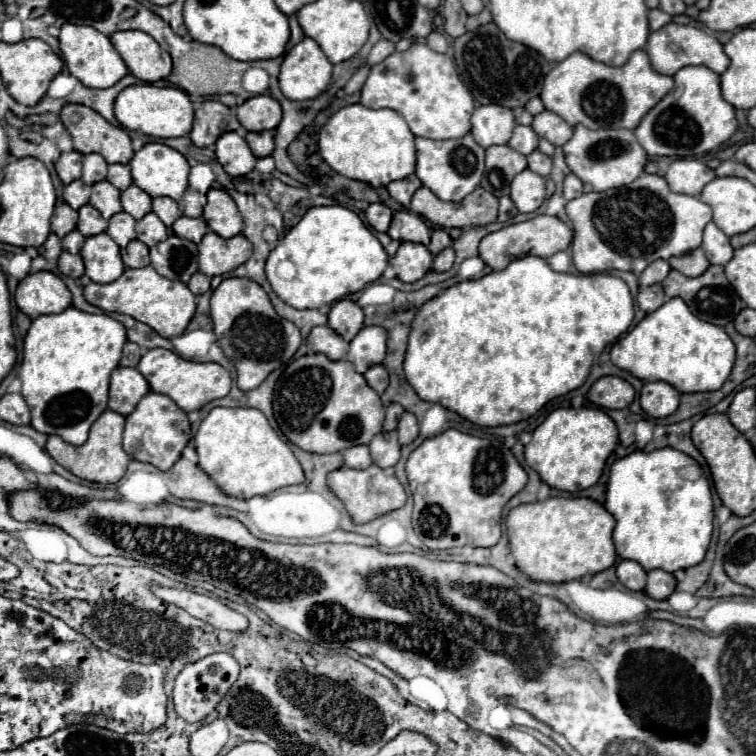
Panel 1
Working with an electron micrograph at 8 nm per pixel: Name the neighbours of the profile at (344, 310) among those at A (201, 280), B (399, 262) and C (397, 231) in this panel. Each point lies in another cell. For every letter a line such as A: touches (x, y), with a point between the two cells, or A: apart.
A: apart
B: apart
C: apart

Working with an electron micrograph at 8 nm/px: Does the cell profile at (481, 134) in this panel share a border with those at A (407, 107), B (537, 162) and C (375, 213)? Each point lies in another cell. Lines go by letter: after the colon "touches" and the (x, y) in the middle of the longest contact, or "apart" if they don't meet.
A: touches (470, 119)
B: apart
C: apart

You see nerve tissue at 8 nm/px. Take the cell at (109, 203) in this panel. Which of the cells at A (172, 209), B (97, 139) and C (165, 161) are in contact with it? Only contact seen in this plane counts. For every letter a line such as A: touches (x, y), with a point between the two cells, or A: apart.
A: apart
B: apart
C: apart

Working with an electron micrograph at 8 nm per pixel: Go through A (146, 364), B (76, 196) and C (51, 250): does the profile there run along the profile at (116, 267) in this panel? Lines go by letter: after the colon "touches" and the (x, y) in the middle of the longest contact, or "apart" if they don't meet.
A: apart
B: apart
C: apart

